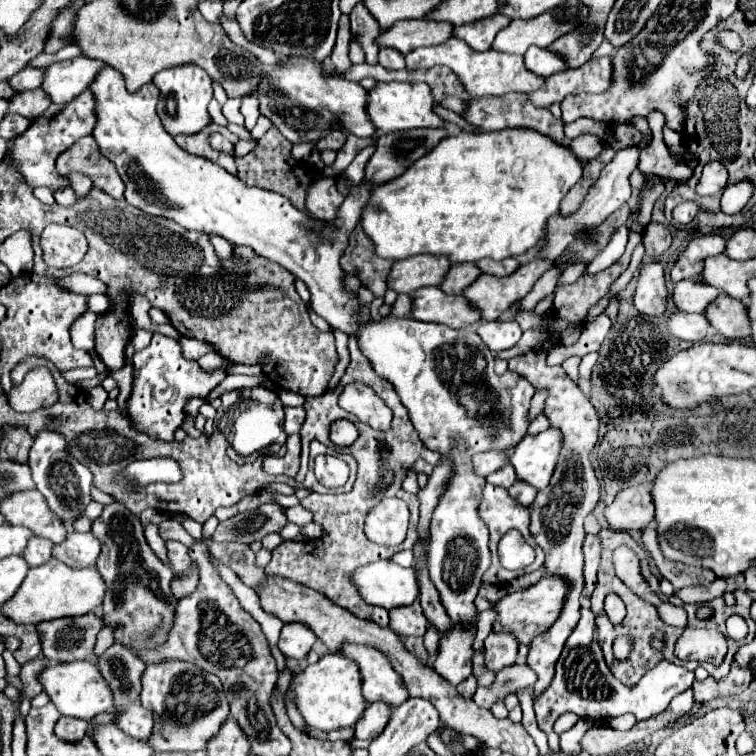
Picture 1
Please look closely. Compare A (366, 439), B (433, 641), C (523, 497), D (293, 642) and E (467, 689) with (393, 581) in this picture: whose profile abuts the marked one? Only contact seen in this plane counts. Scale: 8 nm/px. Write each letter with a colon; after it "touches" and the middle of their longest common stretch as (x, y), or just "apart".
A: touches (357, 589)
B: apart
C: apart
D: apart
E: apart

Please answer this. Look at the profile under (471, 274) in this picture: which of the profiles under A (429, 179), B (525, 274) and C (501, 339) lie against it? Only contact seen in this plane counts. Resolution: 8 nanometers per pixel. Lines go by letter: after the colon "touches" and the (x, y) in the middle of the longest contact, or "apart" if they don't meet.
A: touches (463, 262)
B: touches (472, 283)
C: apart

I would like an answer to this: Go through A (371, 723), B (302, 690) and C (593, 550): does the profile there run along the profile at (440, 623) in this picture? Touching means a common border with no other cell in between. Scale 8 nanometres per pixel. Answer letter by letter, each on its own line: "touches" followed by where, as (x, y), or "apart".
A: apart
B: apart
C: apart

